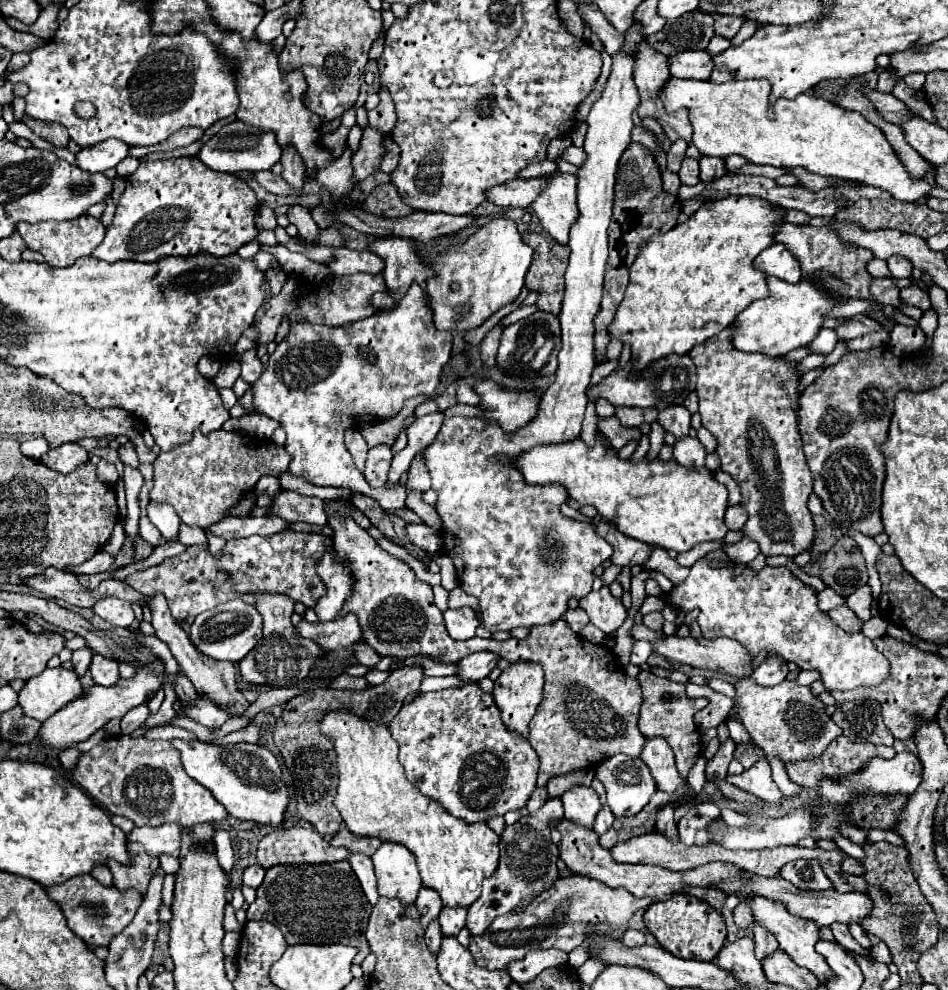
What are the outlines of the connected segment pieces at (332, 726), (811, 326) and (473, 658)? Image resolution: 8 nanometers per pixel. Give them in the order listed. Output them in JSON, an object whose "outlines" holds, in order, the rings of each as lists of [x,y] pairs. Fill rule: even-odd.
{"outlines":[[[[339,710],[323,718],[321,730],[335,742],[337,766],[339,766],[339,788],[335,796],[335,806],[341,812],[345,826],[355,836],[367,836],[403,844],[417,858],[423,886],[435,890],[441,896],[443,906],[469,908],[481,896],[483,880],[493,876],[499,866],[499,836],[485,822],[467,826],[463,820],[447,814],[439,806],[439,802],[431,802],[431,798],[423,796],[415,786],[411,786],[411,782],[405,778],[403,766],[397,760],[399,746],[391,738],[389,728],[365,722],[363,718],[351,714],[349,710]]],[[[769,276],[767,290],[769,294],[765,298],[755,300],[735,318],[733,324],[737,328],[731,334],[733,348],[743,352],[759,352],[771,358],[785,356],[787,352],[809,344],[823,324],[823,314],[835,306],[833,298],[825,290],[819,290],[819,286],[807,278],[797,284],[789,284],[781,278]]],[[[477,652],[477,654],[469,654],[467,658],[459,660],[459,676],[463,680],[483,680],[489,676],[489,672],[497,666],[497,662],[501,660],[499,654],[491,654],[491,652]]]]}

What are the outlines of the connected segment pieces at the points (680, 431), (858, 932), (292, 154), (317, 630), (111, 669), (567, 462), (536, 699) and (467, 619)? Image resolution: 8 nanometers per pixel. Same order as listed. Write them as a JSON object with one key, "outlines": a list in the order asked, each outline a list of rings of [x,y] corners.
{"outlines":[[[[669,406],[667,410],[661,410],[657,422],[665,428],[665,432],[671,432],[677,440],[689,436],[691,414],[685,406]]],[[[849,924],[849,932],[851,932],[851,936],[861,944],[861,946],[865,946],[865,948],[871,948],[871,942],[869,942],[869,936],[863,932],[863,928],[859,926],[859,924]]],[[[287,144],[287,146],[283,148],[281,164],[283,164],[281,176],[283,176],[293,188],[301,190],[301,188],[303,188],[303,180],[305,180],[305,178],[303,178],[303,174],[305,174],[305,164],[303,164],[303,160],[299,158],[297,150],[295,150],[291,144]]],[[[347,614],[341,620],[317,622],[317,624],[301,620],[297,626],[297,632],[303,638],[317,642],[325,652],[335,652],[335,650],[347,648],[347,644],[353,644],[362,639],[361,627],[355,614]]],[[[93,654],[91,674],[93,674],[95,684],[115,686],[119,682],[119,664],[117,662],[111,662],[109,658],[103,658],[99,654]]],[[[581,438],[555,446],[531,448],[515,460],[515,468],[519,468],[531,484],[559,482],[567,486],[569,496],[581,506],[595,506],[601,518],[615,522],[619,532],[645,544],[687,552],[699,542],[721,540],[729,532],[723,520],[727,510],[727,488],[719,484],[707,468],[685,468],[673,460],[667,464],[661,460],[651,464],[641,460],[633,464],[631,460],[617,458],[617,452],[605,448],[599,438],[593,448]]],[[[515,662],[503,674],[495,680],[495,692],[493,692],[495,704],[501,710],[503,722],[509,732],[521,734],[523,738],[529,738],[529,722],[535,716],[537,706],[543,698],[543,670],[539,666],[527,666],[527,662]]],[[[465,606],[465,608],[457,608],[457,610],[447,610],[443,614],[445,618],[445,626],[447,632],[453,640],[469,640],[475,636],[475,630],[479,626],[479,620],[475,616],[475,612]]]]}

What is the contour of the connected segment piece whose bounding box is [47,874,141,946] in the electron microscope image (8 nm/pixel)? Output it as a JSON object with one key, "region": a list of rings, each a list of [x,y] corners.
{"region":[[[89,874],[73,878],[71,882],[65,882],[63,886],[53,886],[47,892],[61,906],[67,926],[87,944],[99,944],[99,946],[109,946],[111,938],[115,938],[133,920],[141,904],[141,894],[135,894],[135,890],[119,892],[113,886],[105,888]]]}

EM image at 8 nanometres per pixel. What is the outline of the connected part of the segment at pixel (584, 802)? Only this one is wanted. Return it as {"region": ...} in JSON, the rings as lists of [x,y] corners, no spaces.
{"region":[[[575,786],[567,790],[563,796],[563,806],[565,806],[565,818],[583,826],[585,830],[593,830],[595,816],[601,810],[599,796],[595,794],[593,788],[587,786]]]}

